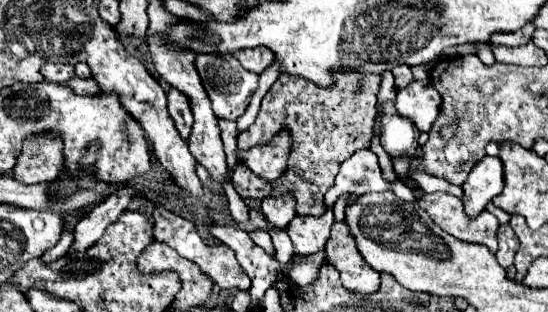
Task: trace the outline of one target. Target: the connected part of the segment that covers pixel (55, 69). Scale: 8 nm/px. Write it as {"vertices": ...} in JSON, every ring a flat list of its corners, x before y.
{"vertices":[[44,64,40,68,40,74,46,80,58,82,58,84,66,84,74,76,74,66,72,64]]}

